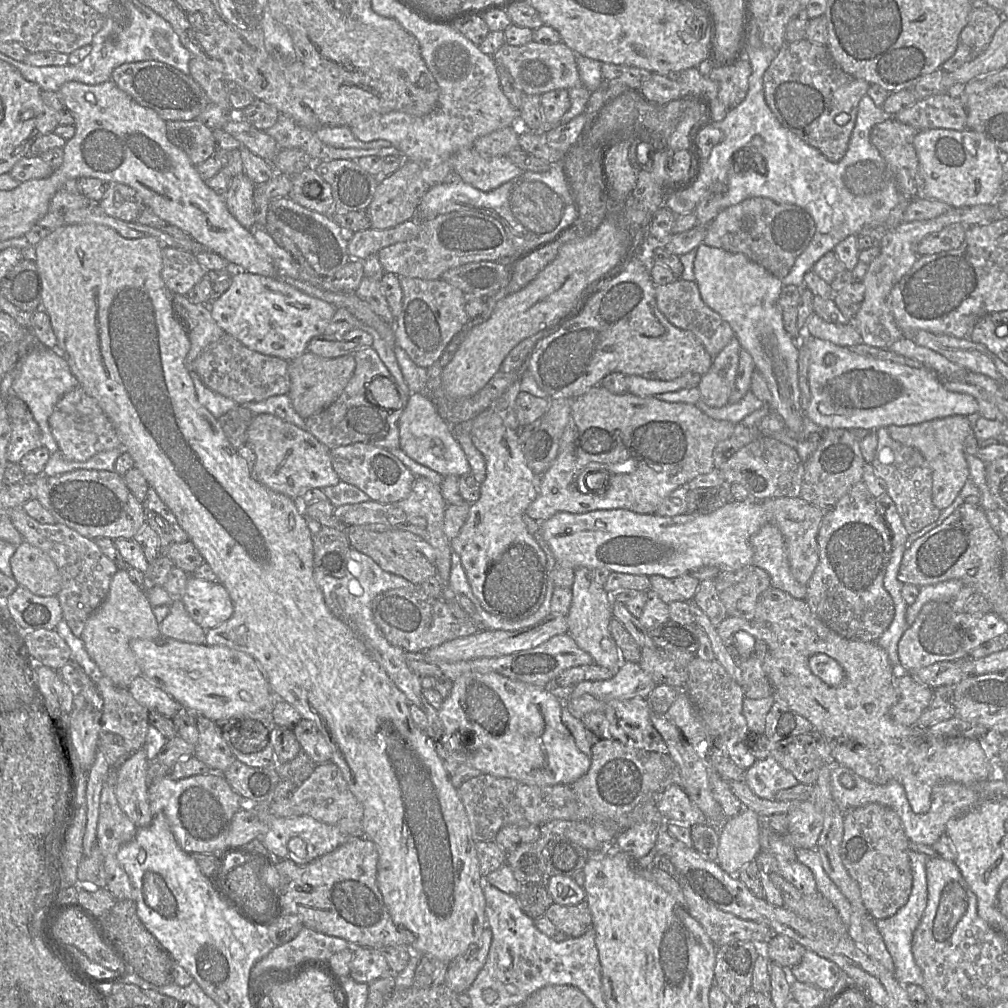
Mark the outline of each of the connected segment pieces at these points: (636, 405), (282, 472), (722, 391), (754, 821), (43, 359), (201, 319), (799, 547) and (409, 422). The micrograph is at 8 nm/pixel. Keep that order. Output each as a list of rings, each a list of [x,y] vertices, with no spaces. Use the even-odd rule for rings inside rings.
[[[597,385],[589,389],[587,392],[572,400],[571,415],[568,424],[565,427],[564,433],[560,439],[558,454],[550,467],[540,476],[538,495],[536,499],[526,509],[526,514],[537,522],[541,522],[551,518],[558,512],[568,512],[574,514],[584,514],[595,510],[610,510],[610,509],[626,509],[639,514],[655,513],[662,501],[677,488],[686,485],[689,481],[700,474],[709,473],[715,468],[713,451],[715,447],[722,441],[728,439],[735,430],[736,424],[726,420],[715,420],[703,413],[695,404],[687,404],[681,402],[665,402],[658,400],[654,396],[639,397],[631,393],[613,394],[606,388]],[[587,466],[595,466],[595,469],[587,478],[593,483],[593,475],[595,471],[602,471],[608,475],[608,485],[605,490],[600,493],[584,494],[577,486],[577,478],[582,470]]]
[[[271,414],[255,415],[247,430],[247,445],[256,455],[253,477],[262,485],[277,493],[299,501],[301,494],[311,488],[325,488],[337,485],[340,479],[331,463],[330,450],[311,433]]]
[[[736,336],[713,359],[713,363],[698,385],[701,400],[710,407],[728,404],[739,366],[741,345]]]
[[[743,808],[742,811],[731,818],[727,818],[719,830],[719,847],[717,863],[730,875],[737,875],[741,868],[755,860],[760,850],[760,831],[762,818],[753,810]]]
[[[37,344],[18,362],[18,369],[15,370],[10,387],[11,393],[28,406],[41,430],[42,444],[50,454],[59,448],[52,435],[49,418],[59,399],[77,386],[78,381],[72,374],[68,362],[57,350],[50,350]]]
[[[174,294],[174,298],[173,303],[178,310],[178,317],[181,318],[182,325],[186,326],[190,339],[190,350],[185,358],[185,366],[191,372],[201,351],[218,340],[224,331],[212,318],[209,306],[192,303],[186,295]]]
[[[779,497],[765,499],[761,502],[769,511],[770,523],[779,528],[784,538],[793,577],[800,584],[807,586],[818,565],[819,547],[817,536],[825,511],[801,497]]]
[[[411,393],[404,408],[399,426],[399,448],[415,462],[437,472],[442,477],[457,477],[471,473],[465,453],[458,443],[451,426],[439,415],[434,403],[425,394]]]

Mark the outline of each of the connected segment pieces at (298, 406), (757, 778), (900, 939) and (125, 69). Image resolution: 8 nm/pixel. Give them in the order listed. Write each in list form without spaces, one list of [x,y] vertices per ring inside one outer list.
[[[306,350],[299,357],[289,361],[290,389],[288,395],[294,410],[300,417],[307,419],[328,407],[346,387],[354,369],[355,358],[353,354],[324,358]]]
[[[771,755],[763,760],[756,760],[746,770],[745,782],[758,797],[774,800],[783,789],[796,786],[799,781],[784,769]]]
[[[910,850],[910,866],[912,872],[912,890],[907,903],[893,916],[885,919],[874,920],[885,946],[894,963],[894,976],[902,985],[916,984],[923,986],[924,976],[921,968],[916,963],[912,952],[912,941],[926,906],[928,904],[928,885],[926,875],[926,862],[928,855]]]
[[[156,60],[124,63],[113,70],[111,80],[134,101],[153,109],[165,121],[196,119],[211,103],[189,74]]]

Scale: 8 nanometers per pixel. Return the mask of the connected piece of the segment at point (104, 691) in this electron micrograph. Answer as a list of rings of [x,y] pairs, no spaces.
[[[98,675],[95,684],[103,699],[101,731],[121,736],[131,753],[142,749],[149,726],[149,710],[140,705],[129,691]]]

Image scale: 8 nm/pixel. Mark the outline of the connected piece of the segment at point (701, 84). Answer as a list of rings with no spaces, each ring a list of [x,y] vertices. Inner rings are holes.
[[[704,65],[668,76],[652,73],[639,90],[648,101],[658,105],[668,104],[689,93],[703,93],[711,101],[715,122],[724,120],[729,111],[718,99],[718,85],[705,74]]]

